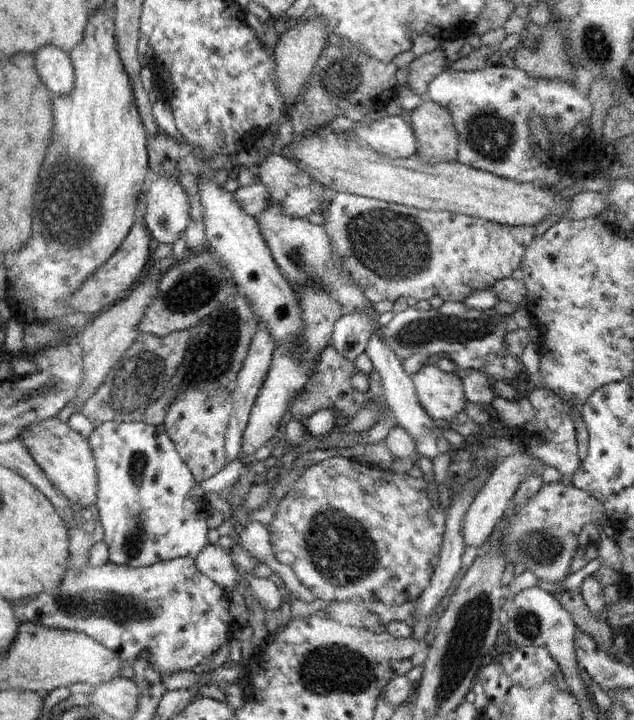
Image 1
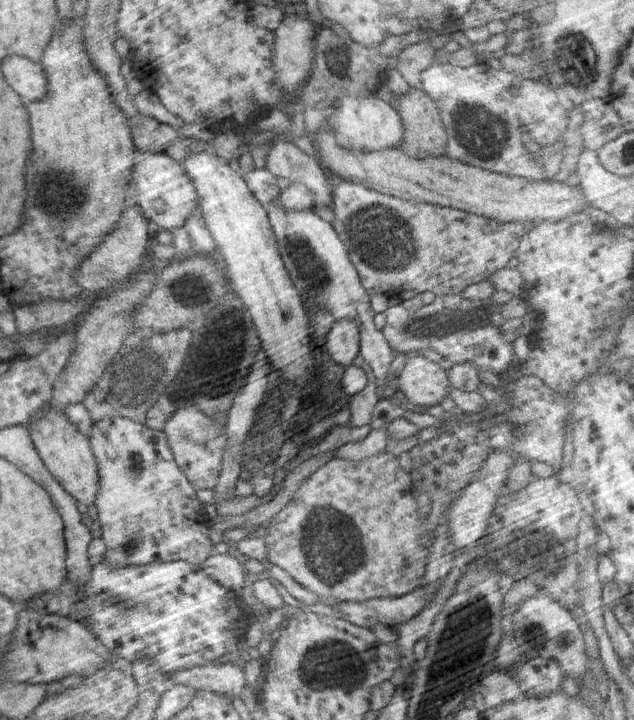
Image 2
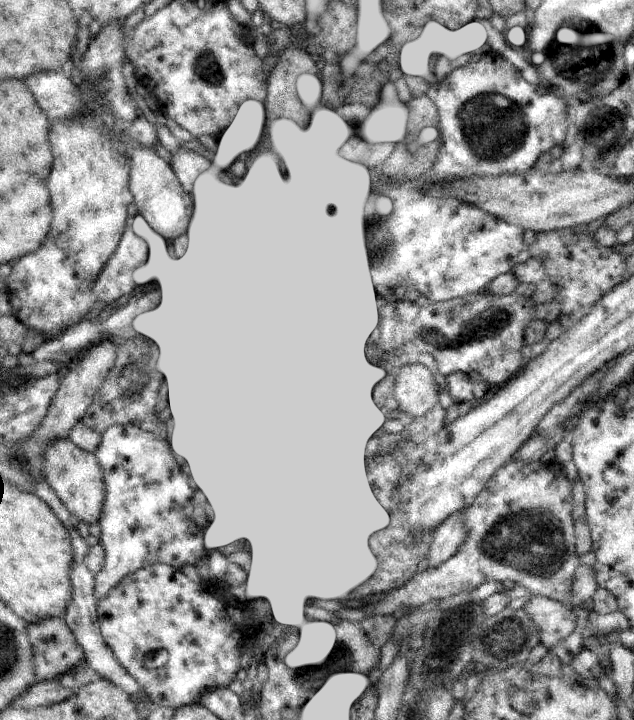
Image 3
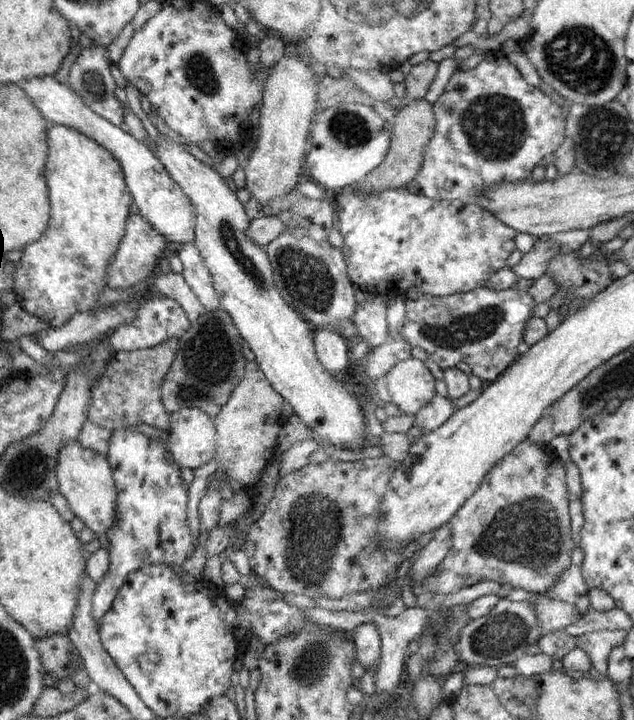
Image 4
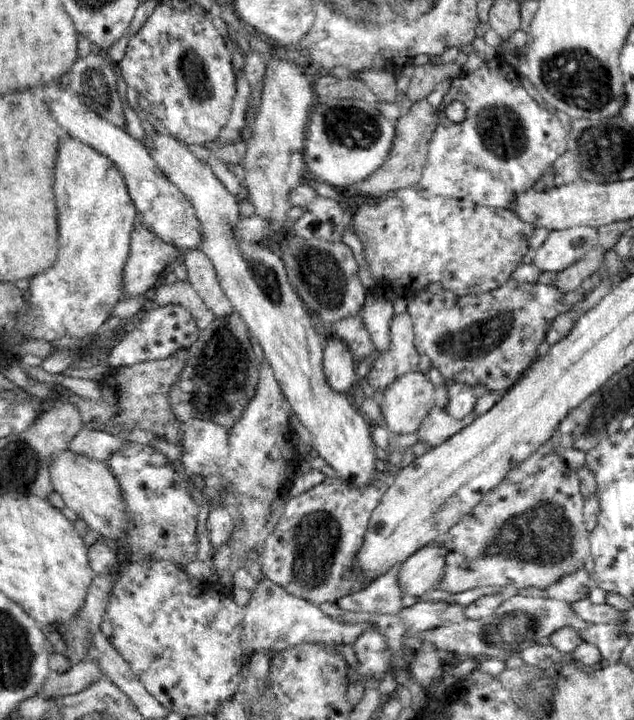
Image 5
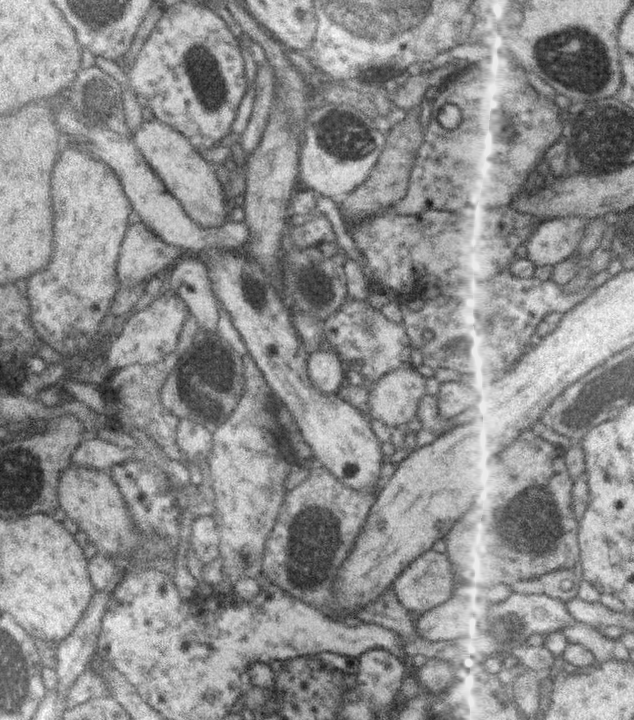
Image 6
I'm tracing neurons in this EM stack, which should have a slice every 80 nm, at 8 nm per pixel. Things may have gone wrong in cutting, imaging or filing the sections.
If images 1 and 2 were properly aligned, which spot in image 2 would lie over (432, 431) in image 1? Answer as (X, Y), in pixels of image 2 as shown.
(421, 419)

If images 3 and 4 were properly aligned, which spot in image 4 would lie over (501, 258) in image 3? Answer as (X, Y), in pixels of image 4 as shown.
(494, 258)

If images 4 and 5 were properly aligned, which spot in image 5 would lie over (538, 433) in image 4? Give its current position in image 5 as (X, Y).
(552, 446)

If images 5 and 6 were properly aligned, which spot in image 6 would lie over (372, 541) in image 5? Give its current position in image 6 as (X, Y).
(376, 540)

